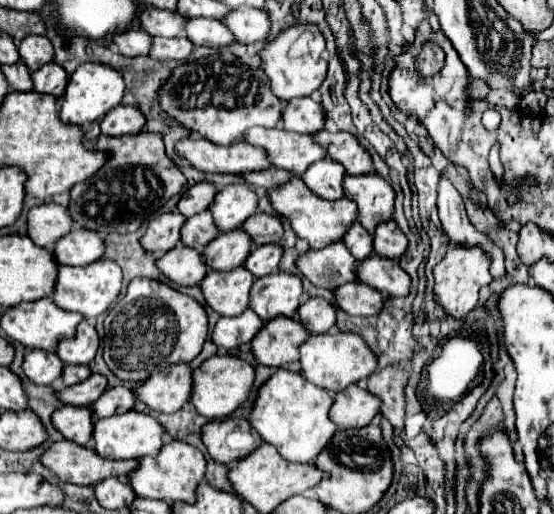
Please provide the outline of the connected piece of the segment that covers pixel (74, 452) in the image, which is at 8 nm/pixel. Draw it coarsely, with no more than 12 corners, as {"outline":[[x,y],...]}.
{"outline":[[54,442],[40,462],[62,482],[94,486],[126,476],[136,460],[102,460],[92,448]]}

